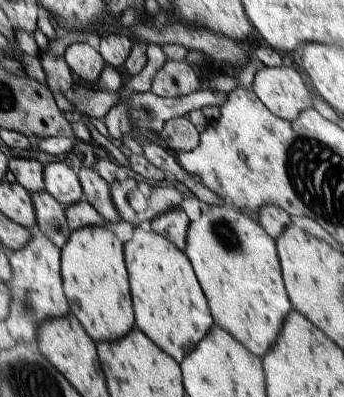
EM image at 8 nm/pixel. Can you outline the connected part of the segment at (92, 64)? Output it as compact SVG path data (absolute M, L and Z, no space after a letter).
M78 42L71 44L66 49L64 58L69 69L92 86L97 86L99 75L107 64L95 43Z

